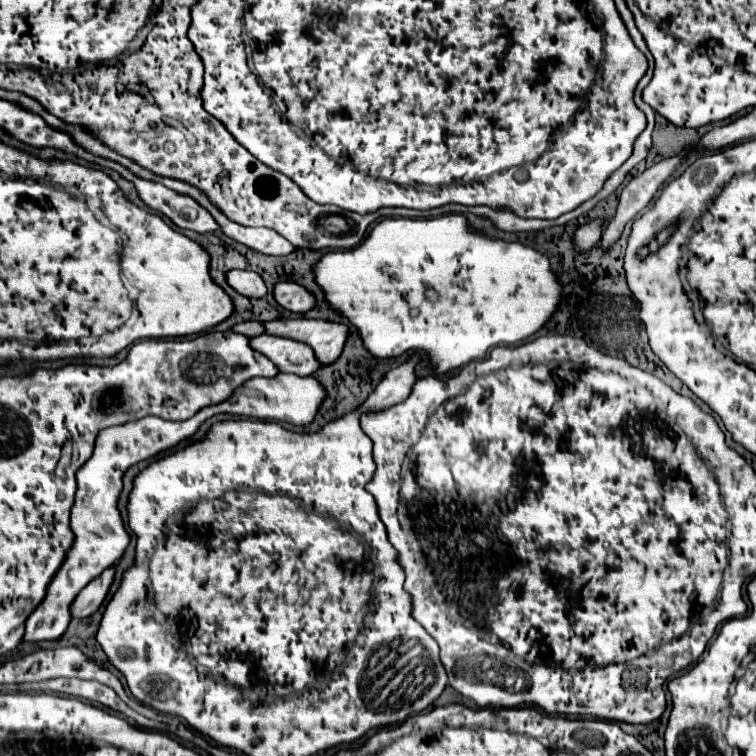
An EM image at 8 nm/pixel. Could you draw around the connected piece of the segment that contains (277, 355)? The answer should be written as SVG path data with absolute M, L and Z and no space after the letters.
M262 334L250 340L250 346L264 356L268 356L280 372L290 372L298 376L314 374L322 364L314 356L314 350L302 342L294 342L290 338L278 338L270 334Z

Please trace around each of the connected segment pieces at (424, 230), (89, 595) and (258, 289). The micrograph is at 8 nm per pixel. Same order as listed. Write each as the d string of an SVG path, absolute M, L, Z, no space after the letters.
M460 214L428 220L386 218L374 226L360 246L346 252L328 252L316 264L316 284L324 290L332 308L348 316L360 330L370 354L390 358L408 350L424 350L438 366L436 374L484 358L486 352L498 344L518 344L526 340L544 326L560 302L560 284L550 272L546 256L530 246L506 244L474 234Z
M116 564L106 568L106 572L102 572L102 576L98 576L98 580L92 580L74 600L72 604L72 616L74 618L86 618L92 616L100 604L104 602L112 582L114 582L114 574L116 574Z
M230 270L226 274L226 280L236 292L248 298L264 298L268 292L262 276L252 270Z

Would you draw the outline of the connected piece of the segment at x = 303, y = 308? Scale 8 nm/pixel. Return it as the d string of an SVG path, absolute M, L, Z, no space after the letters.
M278 282L274 286L276 302L292 312L308 312L316 306L316 298L310 290L296 282Z

